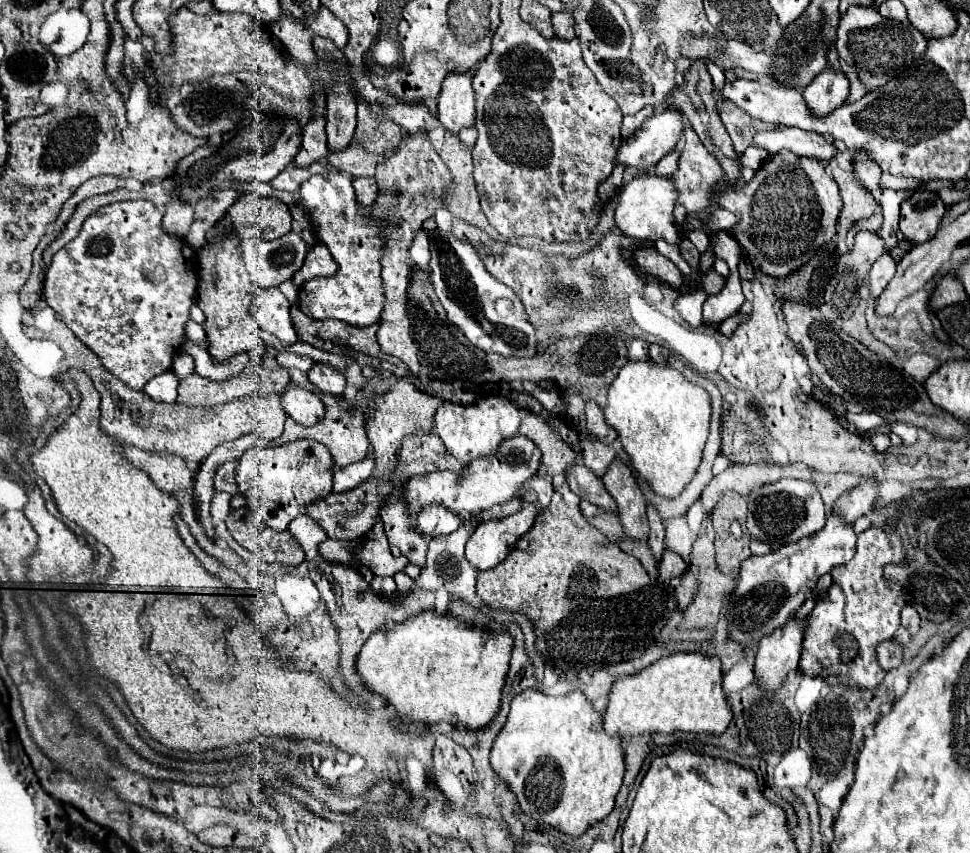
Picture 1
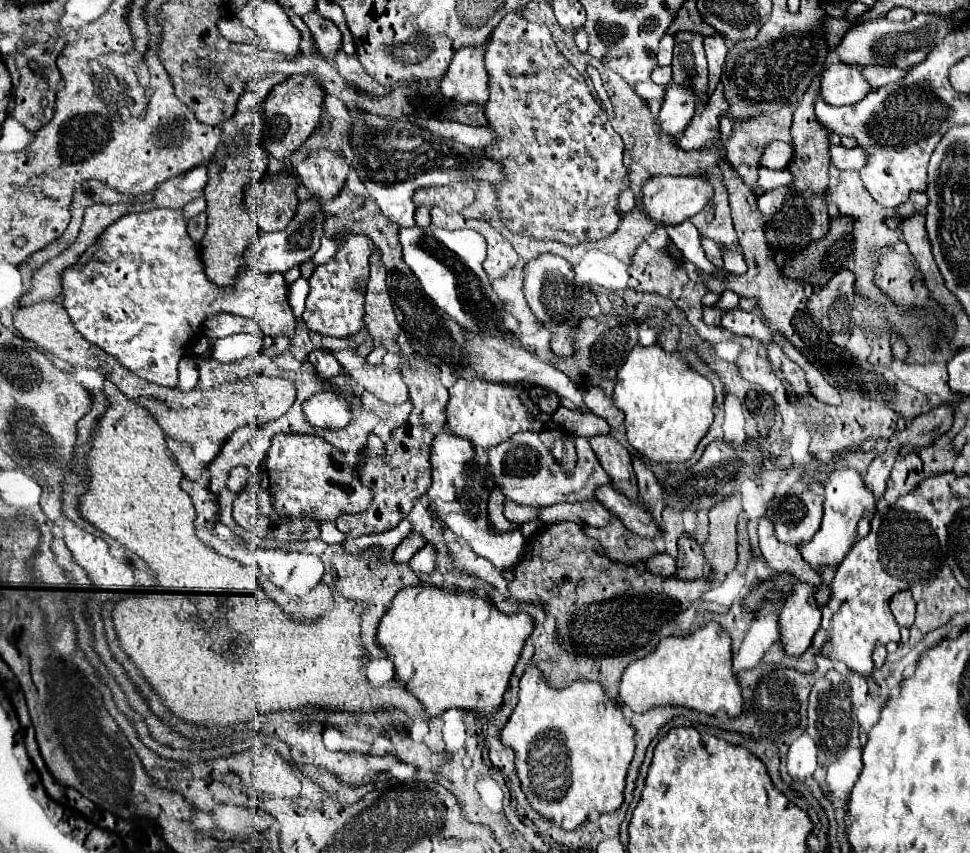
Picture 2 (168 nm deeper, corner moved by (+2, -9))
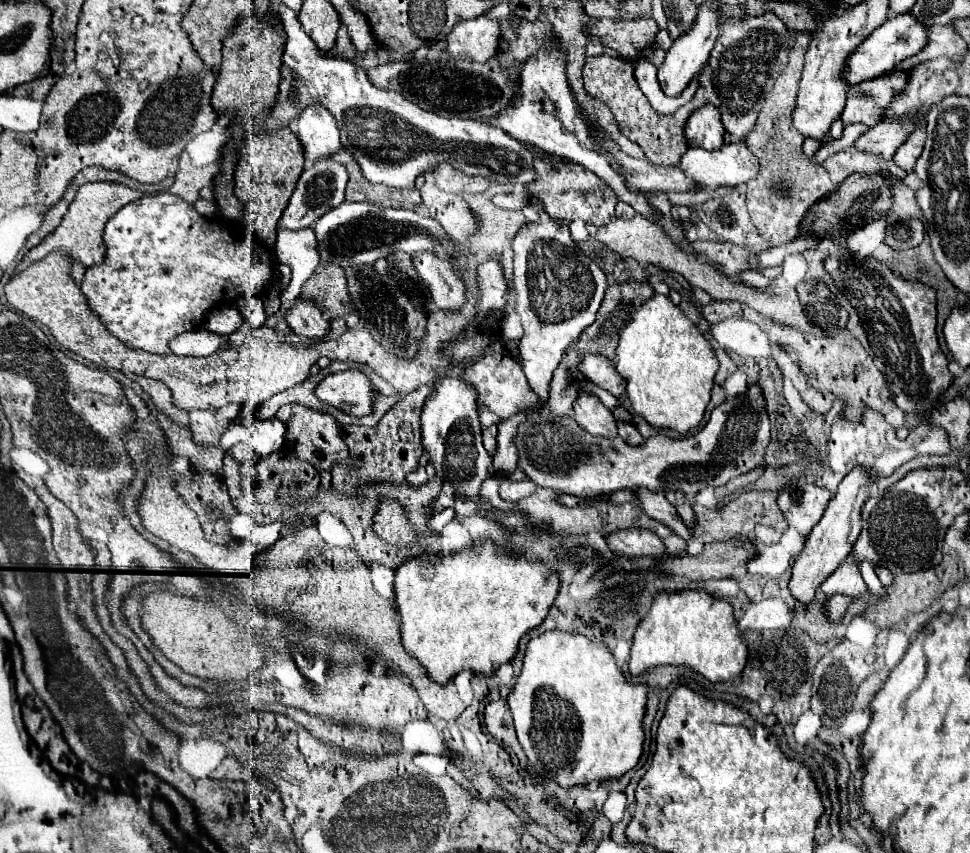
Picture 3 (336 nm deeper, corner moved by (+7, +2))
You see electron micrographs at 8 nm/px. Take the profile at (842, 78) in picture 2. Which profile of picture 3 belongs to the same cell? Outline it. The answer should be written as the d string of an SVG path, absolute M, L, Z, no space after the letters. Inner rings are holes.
M896 14L892 20L884 22L880 28L876 28L864 40L864 44L860 44L860 48L856 48L856 52L852 52L852 56L848 58L848 68L844 72L844 78L848 80L850 86L864 82L864 80L878 78L886 72L890 72L898 62L918 54L926 44L928 44L926 26L920 24L912 14Z

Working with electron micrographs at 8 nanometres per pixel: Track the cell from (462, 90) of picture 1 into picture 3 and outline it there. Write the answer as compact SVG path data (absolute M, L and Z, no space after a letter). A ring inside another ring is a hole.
M484 12L478 18L458 22L446 36L448 52L462 60L484 62L500 48L500 22Z

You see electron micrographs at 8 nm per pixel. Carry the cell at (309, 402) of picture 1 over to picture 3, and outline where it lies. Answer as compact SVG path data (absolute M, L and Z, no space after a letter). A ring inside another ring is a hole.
M350 368L344 372L336 372L332 376L326 376L318 384L316 396L338 410L344 410L348 414L362 418L372 414L372 402L374 402L376 390L372 380L362 368Z

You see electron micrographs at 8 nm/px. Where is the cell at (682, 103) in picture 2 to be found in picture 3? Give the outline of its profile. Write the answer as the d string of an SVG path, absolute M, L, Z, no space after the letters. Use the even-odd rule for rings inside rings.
M700 4L698 6L698 16L692 24L692 28L688 28L682 36L678 36L672 46L666 50L666 58L664 62L658 66L658 80L662 90L668 96L678 96L688 84L690 80L702 70L702 66L708 62L710 50L716 42L718 36L718 26L720 26L720 14L716 6L708 6L708 4Z

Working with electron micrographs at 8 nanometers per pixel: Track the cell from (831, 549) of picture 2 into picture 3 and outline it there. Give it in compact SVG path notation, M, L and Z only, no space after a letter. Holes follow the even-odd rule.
M864 408L860 424L850 422L844 416L844 412L838 414L838 420L832 424L832 432L828 438L828 464L840 476L846 476L856 464L868 464L868 468L872 468L872 472L876 472L876 478L886 478L898 466L902 466L904 462L908 462L916 456L950 454L950 452L952 452L952 446L948 444L948 436L944 436L944 430L922 423L911 430L905 440L900 440L896 436L894 428L886 422L886 418L872 408Z

